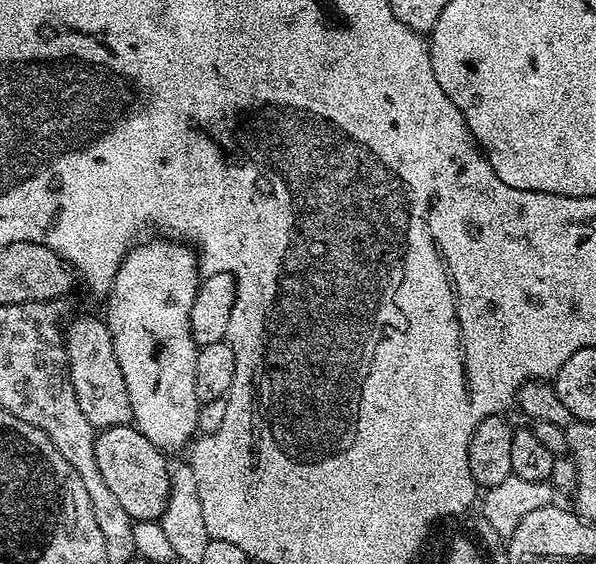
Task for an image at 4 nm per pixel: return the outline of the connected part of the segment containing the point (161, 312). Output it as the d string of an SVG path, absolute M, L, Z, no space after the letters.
M169 240L160 241L149 242L146 246L134 245L125 255L108 292L109 303L105 306L103 321L111 332L119 368L123 368L127 396L131 396L132 425L143 432L143 436L147 436L151 444L155 444L163 452L170 452L169 450L177 450L180 446L188 447L191 439L198 433L199 403L195 396L195 360L199 347L192 340L189 313L198 289L199 258L188 245L174 244Z

